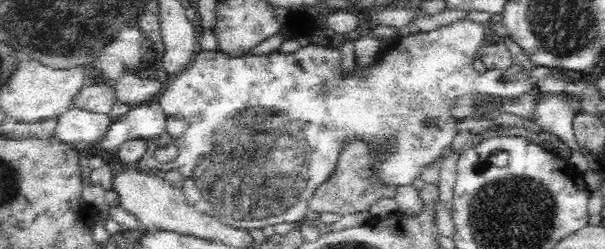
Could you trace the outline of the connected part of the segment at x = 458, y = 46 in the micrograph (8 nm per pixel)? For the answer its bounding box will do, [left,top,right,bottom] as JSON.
[132,17,582,229]

